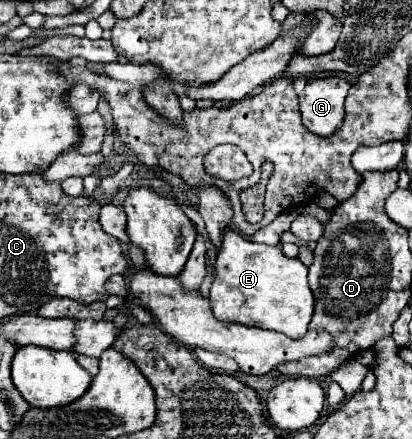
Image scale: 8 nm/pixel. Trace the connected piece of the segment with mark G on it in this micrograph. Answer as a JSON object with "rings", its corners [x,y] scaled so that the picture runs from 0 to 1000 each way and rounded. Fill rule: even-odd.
{"rings":[[[823,173],[755,178],[740,205],[726,214],[726,251],[735,287],[769,305],[808,305],[837,264],[833,232],[847,205],[847,187]]]}

